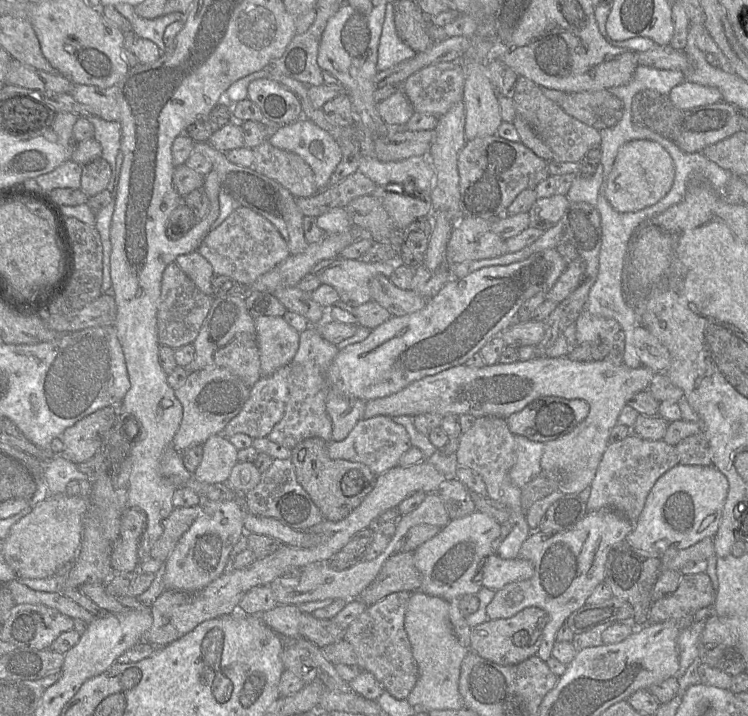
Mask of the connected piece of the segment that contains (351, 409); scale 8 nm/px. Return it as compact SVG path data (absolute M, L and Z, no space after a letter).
M329 389L326 410L332 422L333 441L344 440L362 418L367 401Z

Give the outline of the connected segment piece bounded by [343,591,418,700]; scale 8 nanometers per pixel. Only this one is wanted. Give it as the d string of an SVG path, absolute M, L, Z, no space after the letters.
M408 591L395 592L368 606L348 626L343 639L353 646L358 657L358 666L362 671L373 674L384 690L398 700L407 699L418 678L417 665L404 628L406 608L411 594Z

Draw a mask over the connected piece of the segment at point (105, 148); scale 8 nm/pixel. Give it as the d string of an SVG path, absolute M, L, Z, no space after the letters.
M98 116L87 117L94 126L94 138L100 143L102 157L110 164L114 172L112 183L108 183L107 189L111 192L114 188L114 181L118 182L116 169L116 157L121 147L122 129L119 121L107 121Z

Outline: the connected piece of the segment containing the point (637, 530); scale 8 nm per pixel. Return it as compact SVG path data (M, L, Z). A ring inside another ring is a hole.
M677 464L651 488L644 508L625 541L636 550L660 558L670 550L683 550L717 533L728 493L728 480L713 465Z

